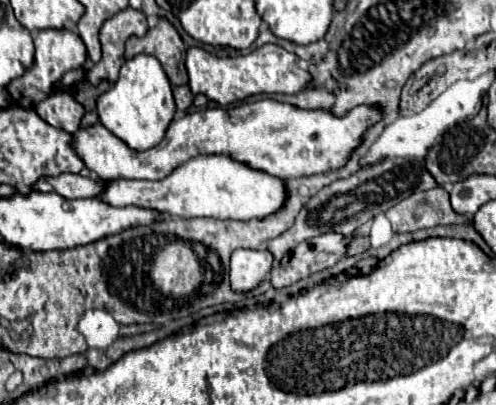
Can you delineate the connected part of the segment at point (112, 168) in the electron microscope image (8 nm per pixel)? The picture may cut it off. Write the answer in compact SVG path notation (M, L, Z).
M263 99L255 103L241 103L231 109L199 109L193 113L187 113L181 119L171 121L171 125L165 131L165 137L161 143L147 151L133 151L125 143L121 143L111 131L107 131L101 123L89 125L89 127L79 127L73 133L71 147L77 153L77 157L85 163L85 167L95 173L99 179L163 179L169 175L169 171L197 155L229 155L231 159L245 163L251 169L265 171L273 177L279 179L291 179L291 177L303 177L303 175L313 175L313 173L325 173L331 171L333 167L345 165L349 153L361 143L363 133L367 127L371 127L375 121L381 119L381 113L377 107L355 107L349 111L345 117L335 117L325 109L317 111L305 111L297 109L285 103L273 99Z

